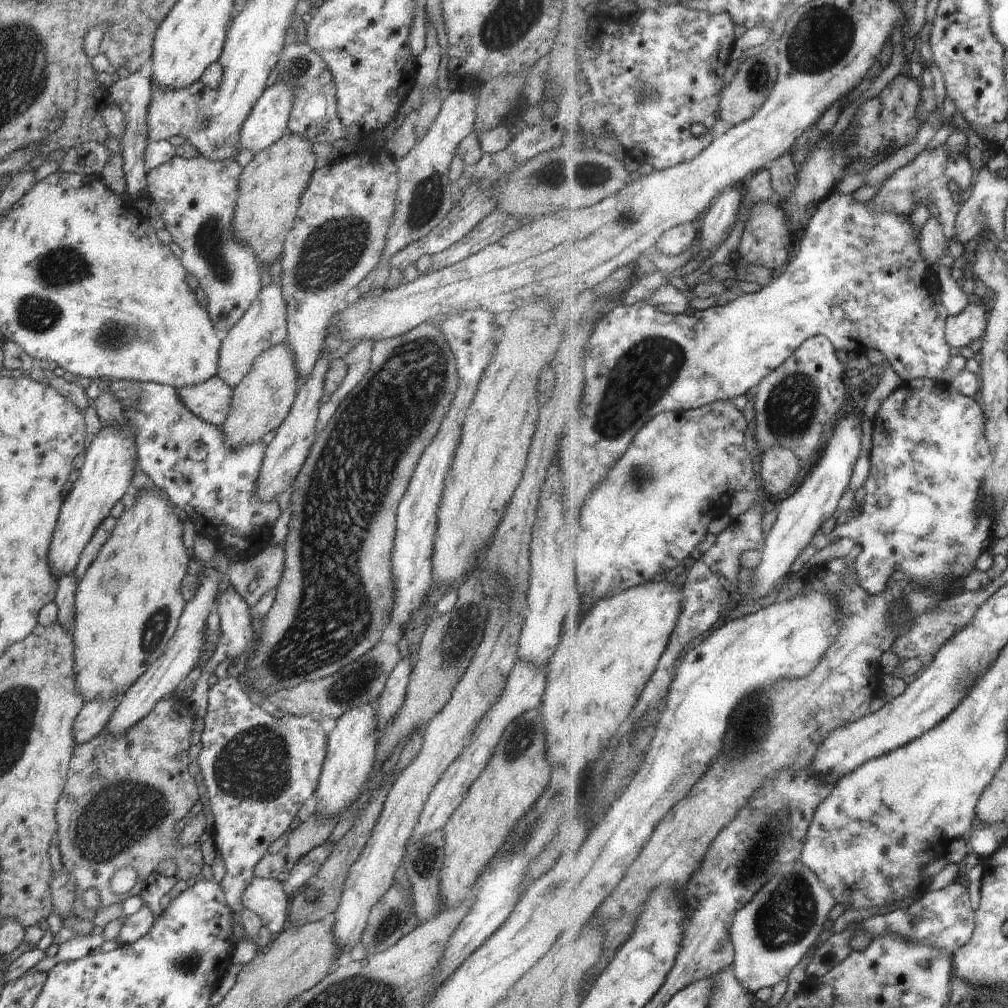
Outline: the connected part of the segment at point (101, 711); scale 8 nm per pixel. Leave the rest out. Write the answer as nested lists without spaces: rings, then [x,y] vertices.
[[[122,695],[114,699],[85,702],[73,722],[73,739],[76,745],[89,743],[102,734]]]

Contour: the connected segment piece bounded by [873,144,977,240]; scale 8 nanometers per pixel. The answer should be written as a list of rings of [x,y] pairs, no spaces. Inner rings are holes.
[[[940,145],[935,149],[926,149],[916,159],[898,169],[889,179],[886,179],[876,194],[873,205],[888,214],[904,215],[910,217],[916,212],[920,203],[935,204],[939,208],[940,222],[943,225],[946,238],[956,239],[957,218],[961,204],[958,204],[952,192],[952,182],[956,182],[962,192],[973,188],[977,173],[972,168],[968,155],[968,146],[961,151],[954,151],[950,146]]]

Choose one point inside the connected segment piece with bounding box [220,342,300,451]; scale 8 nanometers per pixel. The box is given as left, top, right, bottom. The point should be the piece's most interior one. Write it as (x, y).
(261, 402)

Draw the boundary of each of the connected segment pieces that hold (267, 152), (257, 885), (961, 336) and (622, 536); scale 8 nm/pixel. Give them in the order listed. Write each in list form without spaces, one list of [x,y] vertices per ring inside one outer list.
[[[287,132],[272,146],[256,153],[253,159],[244,165],[237,184],[237,199],[232,219],[233,235],[254,253],[259,266],[270,267],[281,256],[284,243],[296,218],[300,199],[308,186],[312,171],[315,168],[316,156],[312,152],[312,143],[304,137]]]
[[[254,876],[242,893],[241,901],[245,908],[261,918],[271,933],[280,933],[289,905],[282,881]]]
[[[970,303],[959,315],[952,315],[947,320],[947,337],[952,346],[966,348],[972,342],[986,336],[991,310],[981,304]]]
[[[716,401],[706,407],[699,409],[686,409],[680,411],[662,412],[654,420],[648,423],[648,428],[644,427],[639,432],[636,439],[636,444],[632,444],[632,452],[628,452],[628,456],[624,456],[624,460],[620,460],[620,464],[609,473],[607,479],[608,484],[604,484],[604,488],[599,488],[592,495],[581,512],[581,522],[579,529],[581,533],[577,540],[579,547],[579,587],[580,592],[584,596],[584,600],[596,604],[596,600],[592,598],[602,598],[602,596],[614,596],[620,594],[624,590],[630,590],[634,586],[644,584],[646,580],[656,578],[658,574],[670,572],[676,566],[680,566],[696,548],[700,542],[704,542],[712,522],[724,514],[729,514],[730,508],[733,505],[735,496],[740,491],[746,491],[750,480],[752,480],[752,458],[746,452],[746,430],[748,430],[748,420],[745,413],[738,410],[738,406],[731,401]]]

